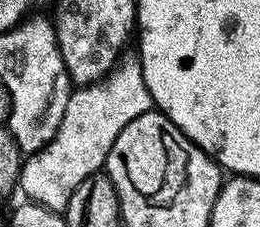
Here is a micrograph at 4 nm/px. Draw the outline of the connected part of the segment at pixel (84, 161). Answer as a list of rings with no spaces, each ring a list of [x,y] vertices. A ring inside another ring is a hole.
[[[125,55],[117,64],[99,81],[92,85],[82,85],[74,88],[67,99],[67,111],[63,111],[63,123],[59,123],[59,131],[55,131],[55,139],[47,143],[37,153],[28,154],[21,163],[19,178],[20,192],[25,192],[30,202],[42,205],[54,211],[63,211],[71,200],[72,192],[79,183],[95,173],[100,173],[105,168],[105,160],[123,127],[131,123],[139,115],[150,112],[154,108],[151,95],[147,91],[147,83],[143,79],[141,62],[136,56]]]

